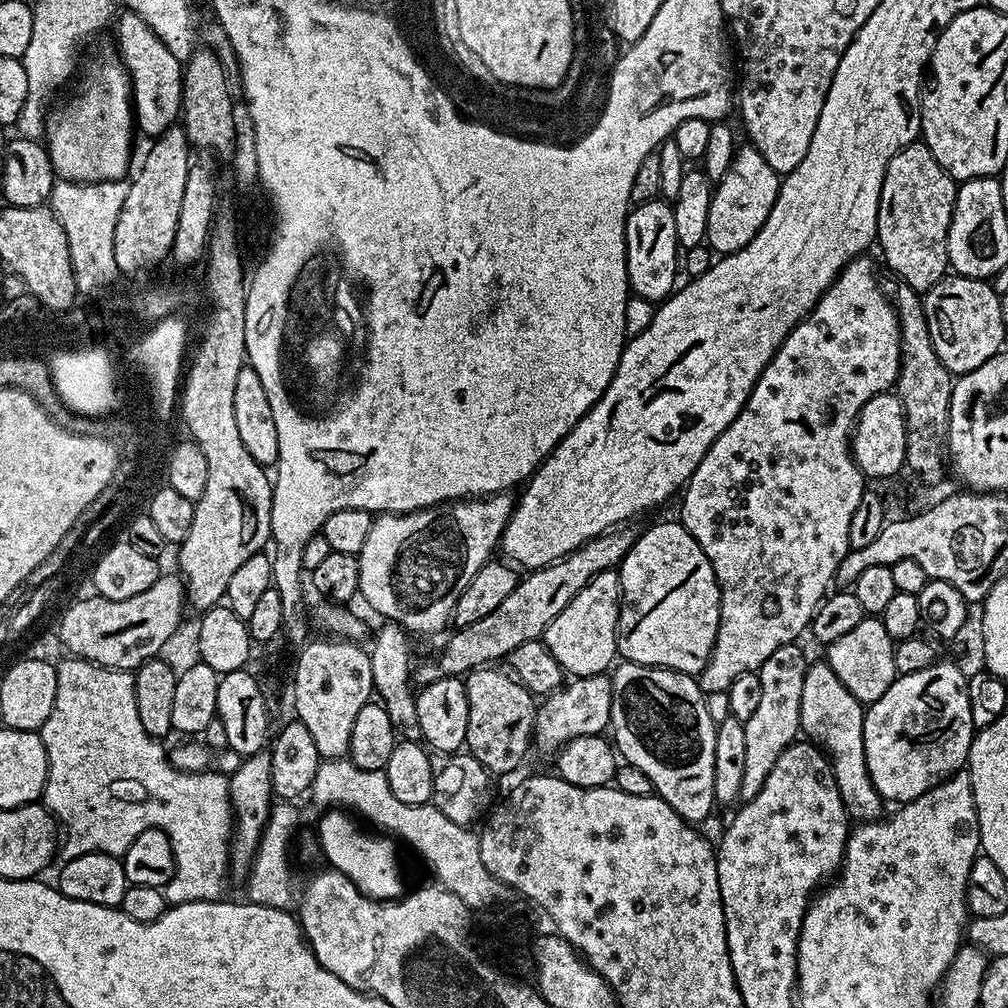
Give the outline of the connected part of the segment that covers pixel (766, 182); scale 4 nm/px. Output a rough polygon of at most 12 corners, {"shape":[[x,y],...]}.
{"shape":[[737,147],[712,193],[706,237],[716,254],[762,230],[781,173]]}

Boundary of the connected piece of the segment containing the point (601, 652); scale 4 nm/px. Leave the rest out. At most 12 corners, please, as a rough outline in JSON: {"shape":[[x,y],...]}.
{"shape":[[598,574],[546,626],[569,677],[617,659],[620,574]]}

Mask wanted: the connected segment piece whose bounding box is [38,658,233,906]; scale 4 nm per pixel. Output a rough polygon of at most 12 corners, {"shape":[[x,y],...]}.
{"shape":[[56,664],[38,730],[61,861],[168,835],[165,905],[218,900],[227,787],[176,788],[134,675]]}

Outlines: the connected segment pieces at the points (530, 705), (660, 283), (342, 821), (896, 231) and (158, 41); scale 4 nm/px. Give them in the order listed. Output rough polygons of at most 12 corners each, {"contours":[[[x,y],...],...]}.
{"contours":[[[499,667],[467,673],[467,751],[493,777],[524,760],[538,700]],[[669,201],[635,205],[626,218],[628,286],[644,300],[677,287]],[[327,809],[316,841],[331,869],[363,894],[407,893],[404,854],[393,837],[360,830]],[[923,142],[886,166],[876,240],[921,294],[949,271],[957,181]],[[135,10],[115,17],[134,124],[159,138],[184,111],[184,64]]]}

